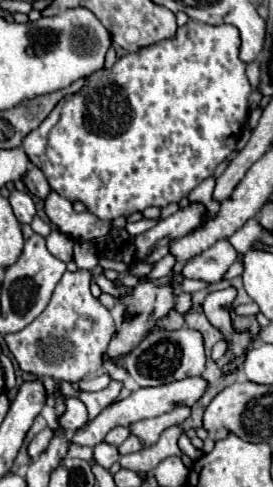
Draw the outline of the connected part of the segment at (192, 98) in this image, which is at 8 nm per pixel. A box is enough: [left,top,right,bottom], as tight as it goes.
[23,20,251,220]

